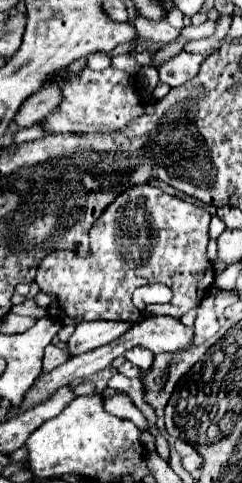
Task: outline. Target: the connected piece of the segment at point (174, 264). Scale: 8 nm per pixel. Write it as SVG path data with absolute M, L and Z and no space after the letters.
M141 185L131 187L125 195L119 195L97 219L89 231L89 253L77 255L73 251L53 251L37 267L37 285L51 297L49 315L59 317L65 325L79 321L97 321L97 319L119 319L119 321L137 321L139 309L131 303L131 295L137 287L147 283L161 283L171 287L173 299L163 305L149 305L147 309L155 315L181 317L185 311L197 307L207 295L213 283L213 265L207 259L209 243L209 221L211 215L205 207L197 207L183 199L177 199L157 187Z

